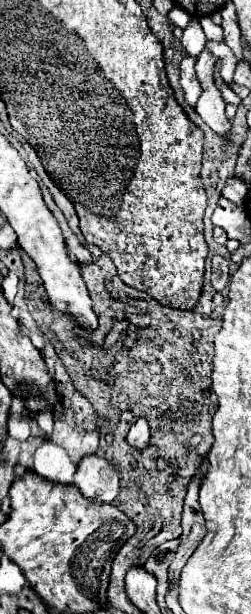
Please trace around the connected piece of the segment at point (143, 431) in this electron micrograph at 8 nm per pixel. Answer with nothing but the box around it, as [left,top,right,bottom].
[128,418,150,448]

